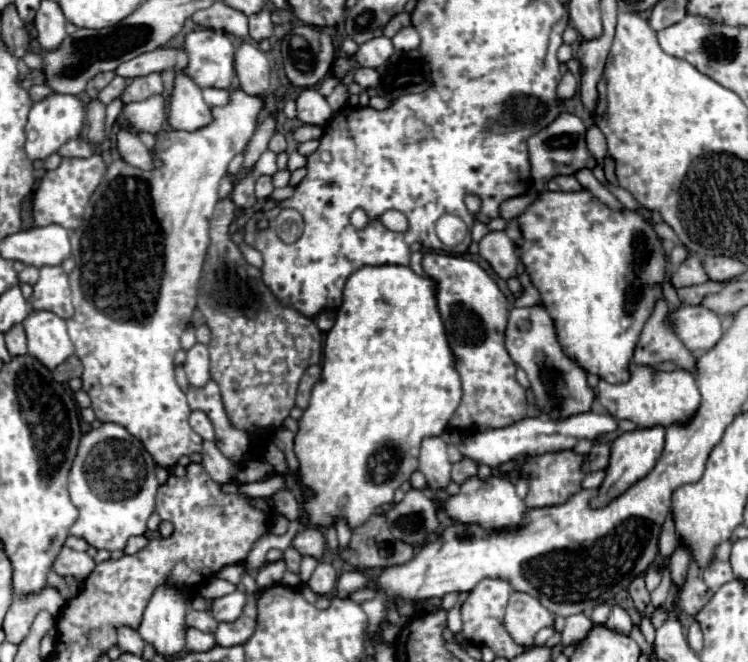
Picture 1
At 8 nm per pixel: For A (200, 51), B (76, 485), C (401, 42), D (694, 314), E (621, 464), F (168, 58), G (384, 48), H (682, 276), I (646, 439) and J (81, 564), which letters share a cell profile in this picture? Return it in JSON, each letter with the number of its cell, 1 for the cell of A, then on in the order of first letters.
{"A":1,"B":2,"C":3,"D":4,"E":5,"F":6,"G":7,"H":8,"I":5,"J":9}

